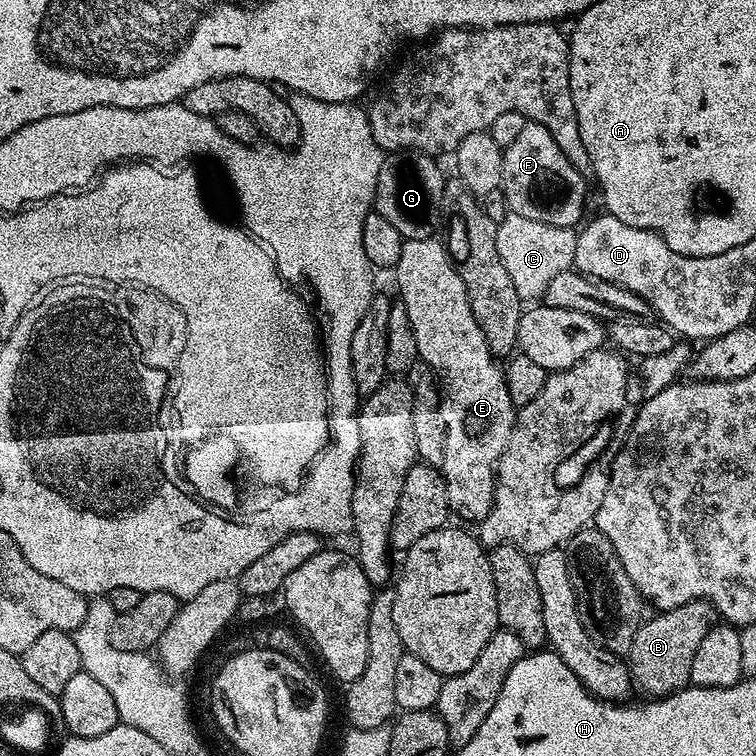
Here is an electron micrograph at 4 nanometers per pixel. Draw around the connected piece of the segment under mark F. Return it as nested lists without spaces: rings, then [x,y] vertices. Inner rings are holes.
[[[528,123],[522,126],[518,138],[510,142],[508,148],[503,149],[502,178],[500,179],[500,191],[504,194],[504,203],[508,212],[522,214],[522,218],[530,218],[534,222],[546,222],[546,226],[562,226],[563,228],[576,228],[585,219],[584,195],[588,188],[586,178],[574,170],[570,158],[558,150],[558,142],[541,124]]]

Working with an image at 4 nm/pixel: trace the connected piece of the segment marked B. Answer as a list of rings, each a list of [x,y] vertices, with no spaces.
[[[691,600],[682,606],[674,606],[665,612],[657,611],[641,623],[634,642],[626,653],[629,673],[637,689],[648,692],[649,697],[669,696],[671,692],[681,692],[690,684],[690,666],[702,638],[712,628],[717,619],[715,610],[706,600]]]

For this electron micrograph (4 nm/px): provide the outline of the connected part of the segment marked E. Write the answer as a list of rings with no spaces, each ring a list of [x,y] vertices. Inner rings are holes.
[[[432,236],[405,240],[394,275],[400,287],[399,303],[404,305],[414,330],[419,363],[433,372],[440,389],[440,420],[446,434],[442,471],[448,507],[456,510],[459,504],[491,505],[496,467],[506,442],[510,442],[518,411],[506,390],[501,361],[486,346],[486,334],[482,334],[482,326],[470,310],[466,286],[462,286],[456,265],[441,241],[439,244]]]

